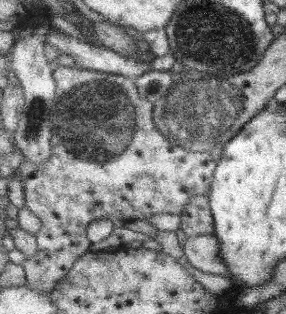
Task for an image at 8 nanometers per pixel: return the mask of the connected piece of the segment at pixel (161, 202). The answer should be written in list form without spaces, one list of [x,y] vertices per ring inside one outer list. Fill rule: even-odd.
[[[59,66],[53,70],[55,80],[57,81],[57,96],[55,99],[55,112],[52,125],[53,130],[53,154],[48,161],[39,167],[39,171],[35,171],[34,175],[25,178],[25,205],[38,217],[42,223],[41,229],[36,233],[38,253],[31,258],[26,257],[22,263],[25,267],[27,285],[32,289],[43,294],[52,293],[60,280],[63,279],[74,264],[90,249],[91,241],[87,236],[88,226],[97,219],[123,220],[125,223],[130,221],[150,219],[157,213],[160,214],[181,214],[187,209],[187,205],[191,203],[191,199],[196,195],[209,195],[211,192],[212,182],[215,180],[215,171],[217,162],[210,152],[203,152],[188,149],[188,145],[176,145],[176,141],[172,141],[172,137],[168,137],[168,133],[164,133],[164,129],[160,129],[160,122],[156,122],[156,112],[160,110],[160,101],[152,103],[139,92],[135,84],[136,78],[129,78],[118,74],[109,74],[95,72],[92,70],[82,70],[80,67],[69,68]]]

